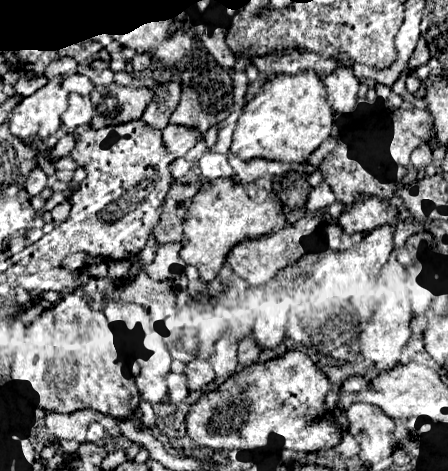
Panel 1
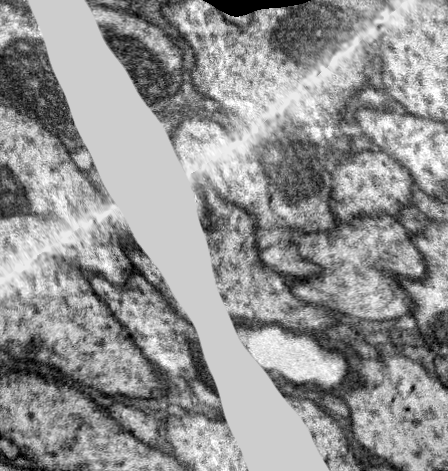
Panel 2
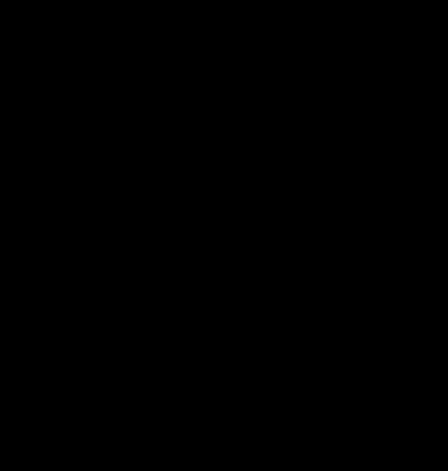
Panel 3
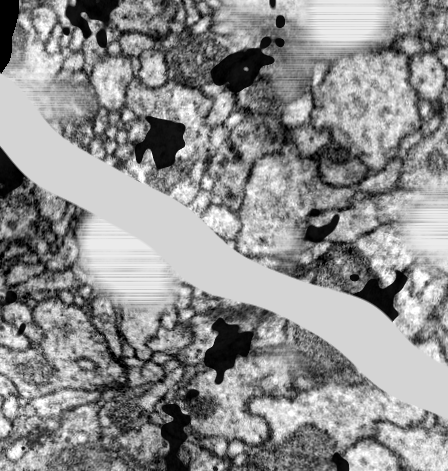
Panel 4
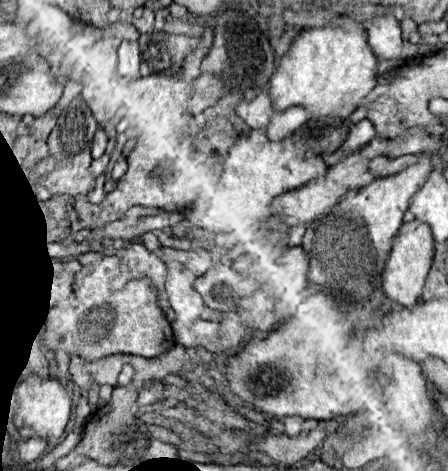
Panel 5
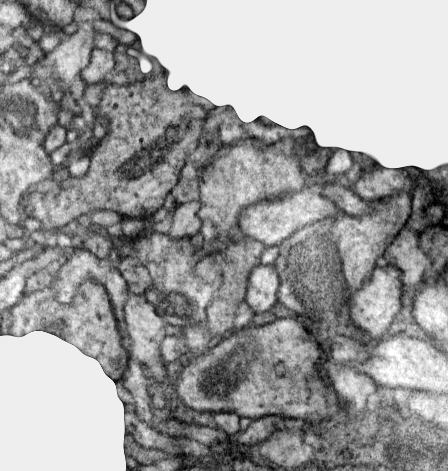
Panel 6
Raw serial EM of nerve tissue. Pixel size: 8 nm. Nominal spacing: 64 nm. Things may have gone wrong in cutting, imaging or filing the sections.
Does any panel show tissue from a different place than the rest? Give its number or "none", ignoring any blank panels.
2

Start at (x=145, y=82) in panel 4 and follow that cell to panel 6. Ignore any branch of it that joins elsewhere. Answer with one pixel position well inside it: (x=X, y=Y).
(x=103, y=63)

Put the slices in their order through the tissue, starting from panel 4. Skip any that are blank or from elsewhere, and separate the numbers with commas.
4, 5, 1, 6

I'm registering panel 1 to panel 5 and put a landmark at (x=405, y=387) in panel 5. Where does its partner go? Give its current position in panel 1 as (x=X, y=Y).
(x=377, y=442)

